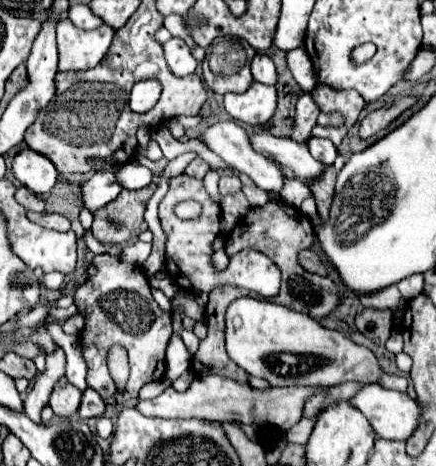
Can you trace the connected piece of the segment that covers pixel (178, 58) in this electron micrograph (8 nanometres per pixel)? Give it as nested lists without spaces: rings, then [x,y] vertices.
[[[171,37],[165,45],[165,59],[171,67],[171,71],[177,75],[177,77],[185,77],[185,75],[191,75],[195,73],[197,69],[197,59],[193,57],[191,49],[187,47],[187,43],[181,39],[181,37]]]

